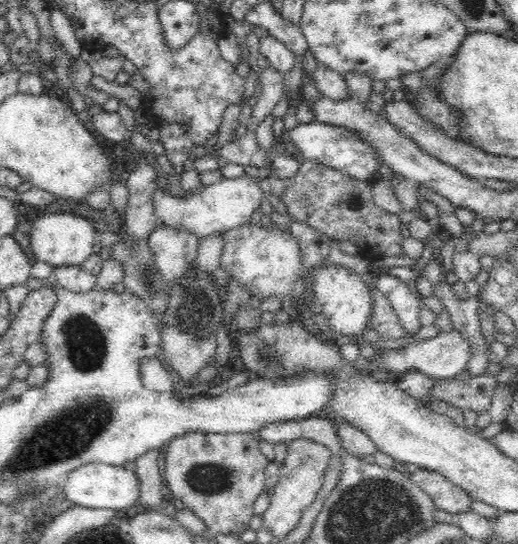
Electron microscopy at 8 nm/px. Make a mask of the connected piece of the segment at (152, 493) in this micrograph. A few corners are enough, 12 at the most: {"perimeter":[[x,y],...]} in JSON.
{"perimeter":[[152,449],[136,459],[138,508],[160,511],[162,459]]}

